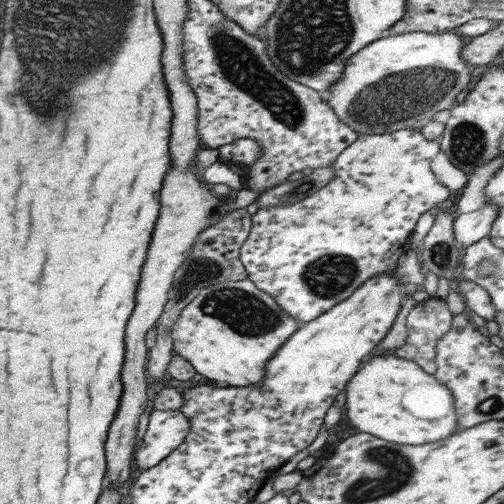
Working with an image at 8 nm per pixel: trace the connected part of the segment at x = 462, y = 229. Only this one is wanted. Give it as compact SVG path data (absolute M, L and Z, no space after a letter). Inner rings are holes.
M484 204L478 210L455 215L452 234L462 248L483 239L490 232L491 222L497 218L499 206Z

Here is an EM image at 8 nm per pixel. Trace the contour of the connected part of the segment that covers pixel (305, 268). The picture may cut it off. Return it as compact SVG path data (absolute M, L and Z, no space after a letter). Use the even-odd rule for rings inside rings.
M402 128L378 135L359 135L331 164L333 176L325 186L298 202L295 200L288 206L260 208L252 216L252 232L242 247L242 264L249 279L261 290L275 297L277 302L281 302L281 307L302 324L317 318L333 305L347 299L352 291L369 277L395 271L397 258L406 252L410 234L421 214L427 213L437 204L443 204L449 198L449 189L437 182L429 166L439 150L438 141L425 139L418 128ZM339 256L341 256L341 290L339 290Z

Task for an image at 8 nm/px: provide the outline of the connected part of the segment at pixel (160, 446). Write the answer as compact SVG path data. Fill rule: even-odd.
M181 409L152 411L141 446L135 450L137 468L156 467L185 442L189 432L191 419Z

